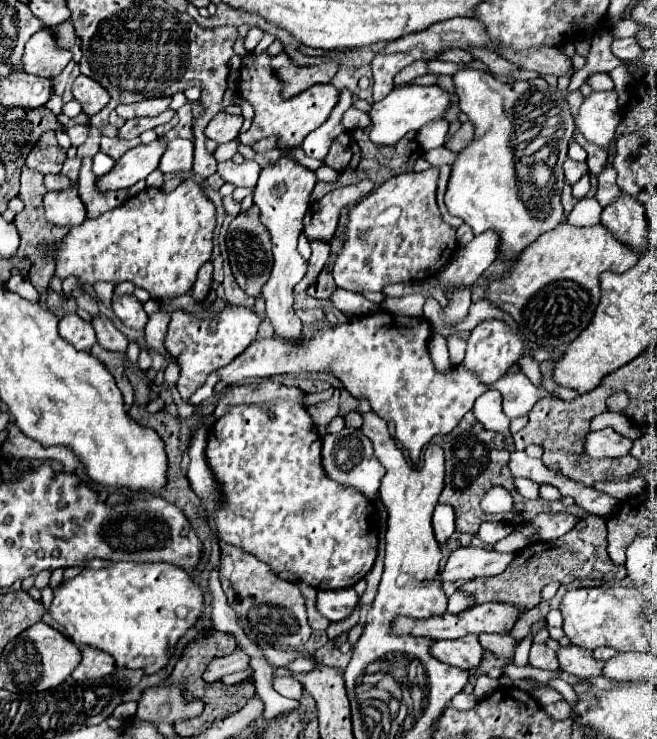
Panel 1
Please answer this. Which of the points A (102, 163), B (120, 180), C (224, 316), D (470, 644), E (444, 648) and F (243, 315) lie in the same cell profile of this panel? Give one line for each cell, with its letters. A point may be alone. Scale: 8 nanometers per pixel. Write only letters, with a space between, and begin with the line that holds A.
A
B
C F
D E

